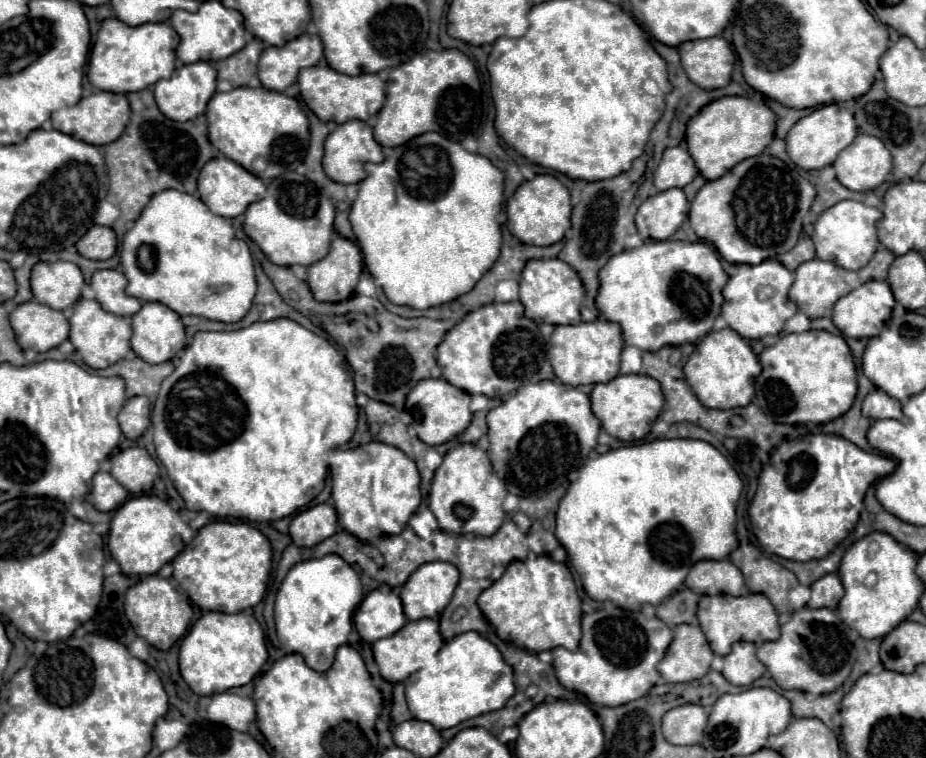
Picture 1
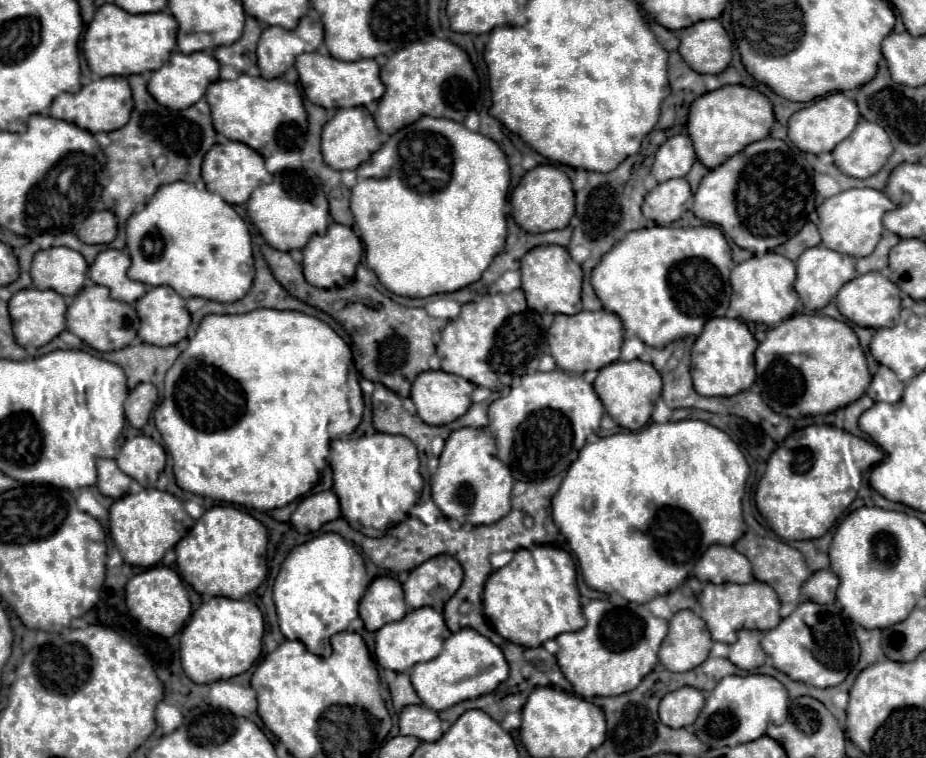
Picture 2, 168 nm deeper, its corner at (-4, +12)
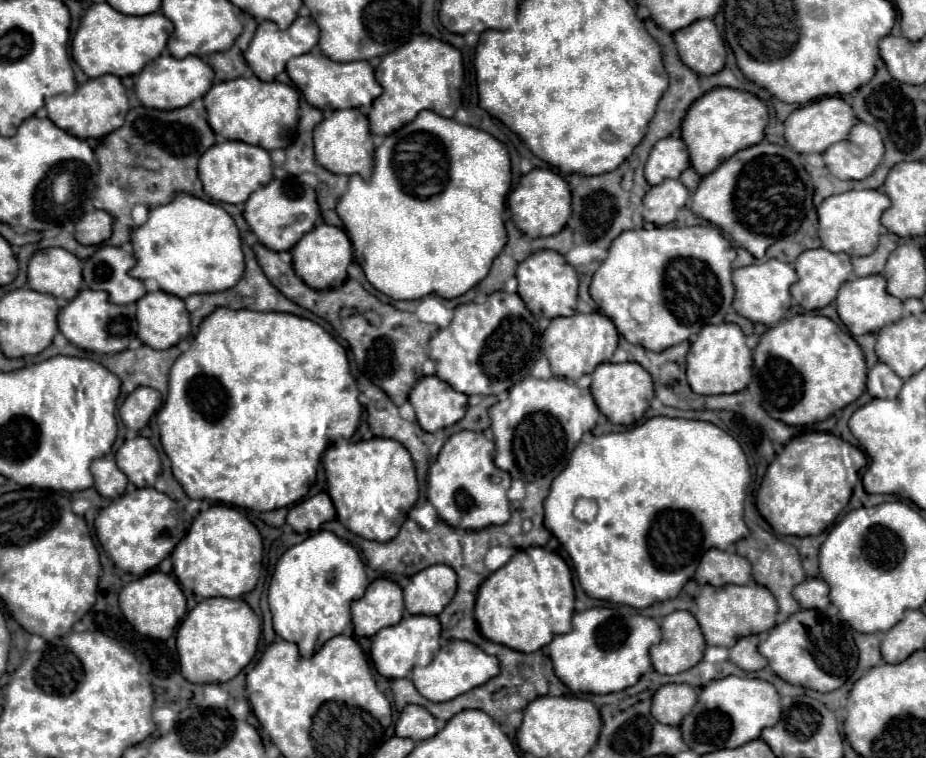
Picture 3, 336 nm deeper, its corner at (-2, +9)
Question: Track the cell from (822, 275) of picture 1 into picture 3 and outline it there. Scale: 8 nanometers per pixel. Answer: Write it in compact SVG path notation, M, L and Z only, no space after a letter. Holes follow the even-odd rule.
M819 247L819 249L809 249L809 251L803 251L797 261L793 263L795 271L797 271L797 277L799 281L795 285L791 285L791 297L803 305L807 311L815 311L815 309L823 309L827 307L839 287L851 279L851 273L853 273L853 267L851 267L851 257L849 255L843 255L843 253L831 253L827 251L825 247Z

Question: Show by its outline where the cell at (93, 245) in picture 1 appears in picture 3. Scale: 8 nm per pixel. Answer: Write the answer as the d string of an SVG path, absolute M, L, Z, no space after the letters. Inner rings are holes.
M105 211L85 213L75 225L75 239L81 245L101 245L111 237L111 223L113 217Z

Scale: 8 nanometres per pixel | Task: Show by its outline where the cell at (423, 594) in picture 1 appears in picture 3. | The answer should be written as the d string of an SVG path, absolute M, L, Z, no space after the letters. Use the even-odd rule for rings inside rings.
M431 565L413 575L403 588L404 606L411 615L439 615L455 591L455 571L449 565Z

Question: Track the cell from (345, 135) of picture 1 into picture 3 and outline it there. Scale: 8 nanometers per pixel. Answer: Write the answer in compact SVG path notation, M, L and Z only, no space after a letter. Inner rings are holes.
M359 109L333 111L331 117L323 119L315 127L313 143L315 143L315 159L327 171L331 171L331 173L343 173L343 175L357 173L357 175L363 175L363 179L371 177L375 145L371 141L369 121L367 121L367 117Z

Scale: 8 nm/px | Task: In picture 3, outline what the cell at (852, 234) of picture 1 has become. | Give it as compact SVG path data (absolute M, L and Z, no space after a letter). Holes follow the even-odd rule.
M875 189L865 191L847 191L839 195L827 197L819 207L819 237L823 247L833 253L849 253L849 255L869 255L877 247L879 229L881 229L881 213L891 205L885 193Z

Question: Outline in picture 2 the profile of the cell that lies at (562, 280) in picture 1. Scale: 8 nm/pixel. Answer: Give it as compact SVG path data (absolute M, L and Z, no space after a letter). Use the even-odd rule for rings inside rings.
M537 246L529 250L521 258L521 274L523 274L523 292L529 308L535 312L551 312L551 314L577 314L583 310L581 306L581 266L571 258L567 248L563 246Z

